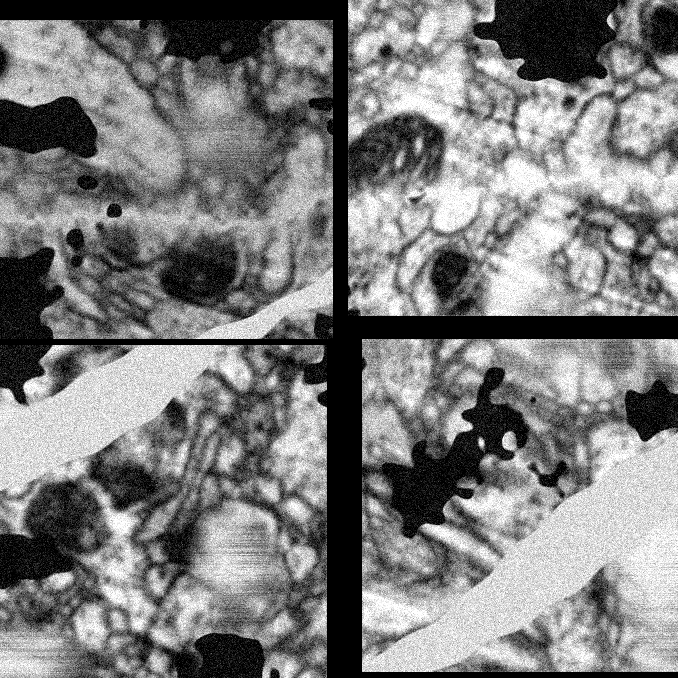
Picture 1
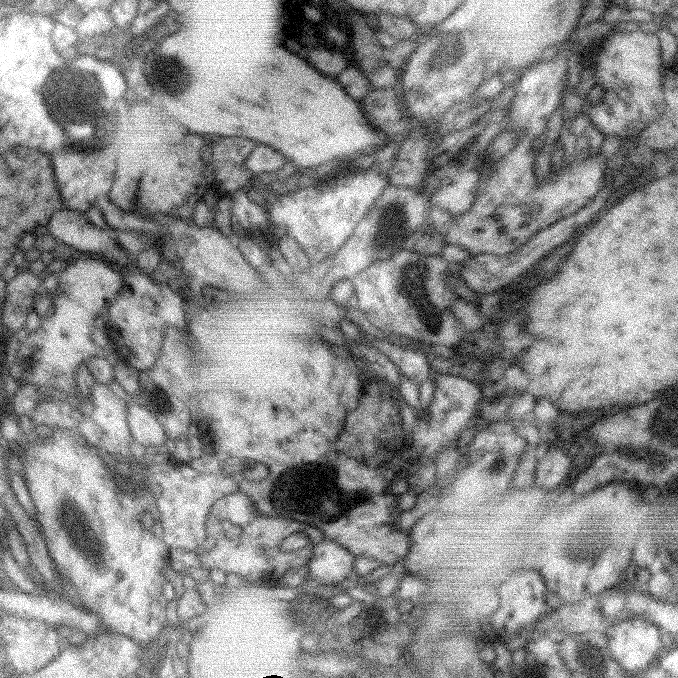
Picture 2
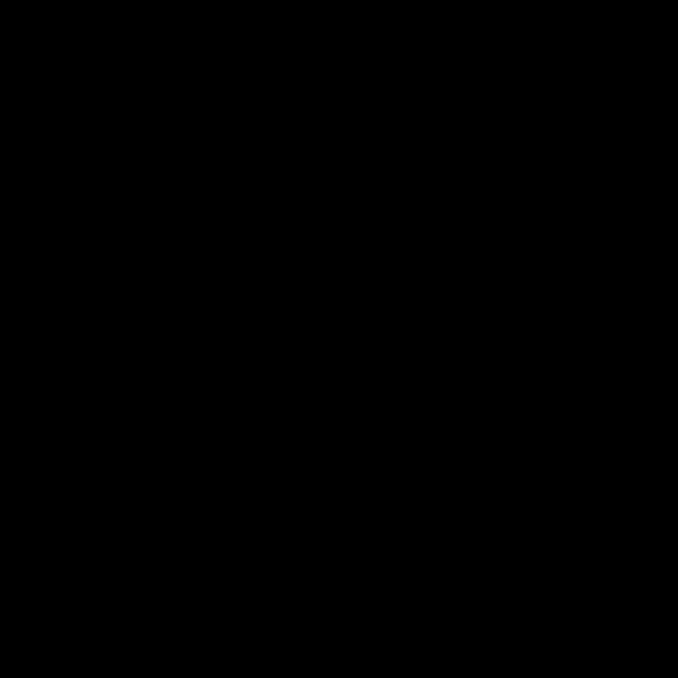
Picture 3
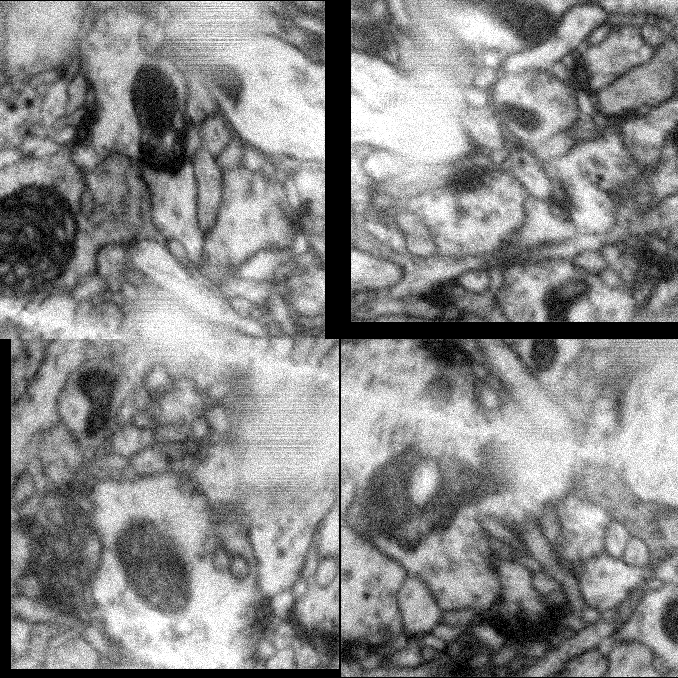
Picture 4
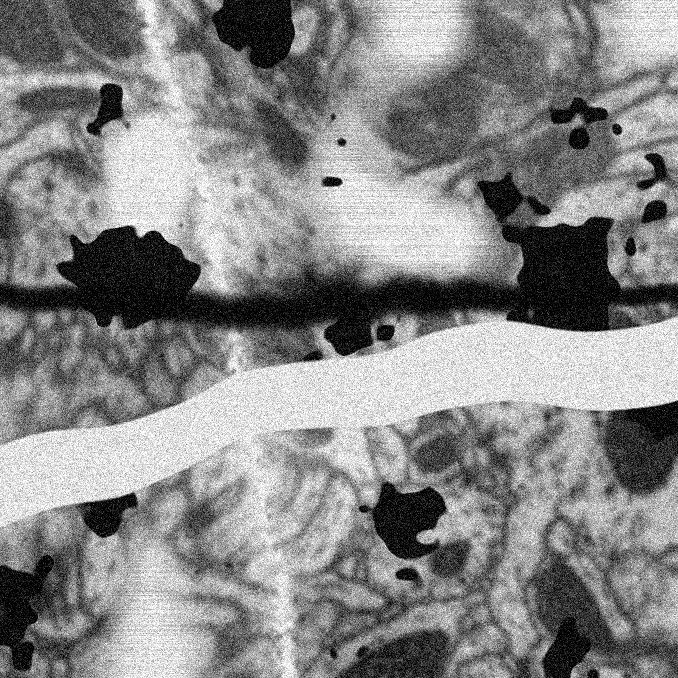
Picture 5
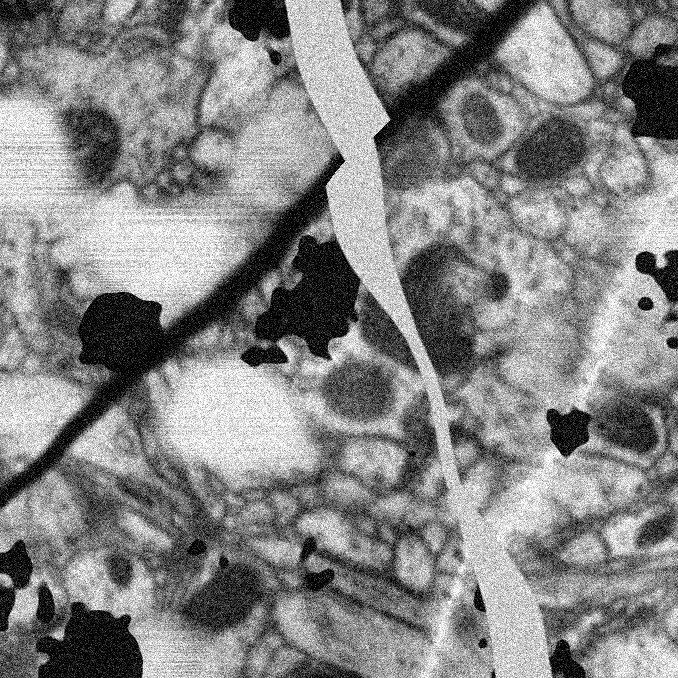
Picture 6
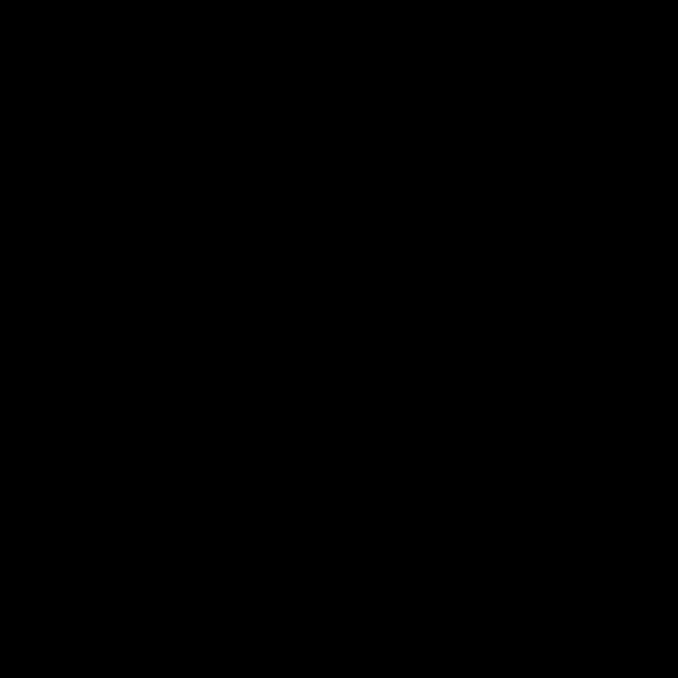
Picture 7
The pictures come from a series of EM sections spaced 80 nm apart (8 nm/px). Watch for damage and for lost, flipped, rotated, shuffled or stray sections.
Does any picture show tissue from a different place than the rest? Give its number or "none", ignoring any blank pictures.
5

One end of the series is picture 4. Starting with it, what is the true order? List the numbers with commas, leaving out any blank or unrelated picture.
4, 2, 1, 6

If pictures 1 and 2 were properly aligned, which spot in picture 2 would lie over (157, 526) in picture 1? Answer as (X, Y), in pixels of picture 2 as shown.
(393, 483)

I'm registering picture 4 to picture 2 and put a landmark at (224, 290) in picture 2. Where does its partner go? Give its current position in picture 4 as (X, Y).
(312, 315)

